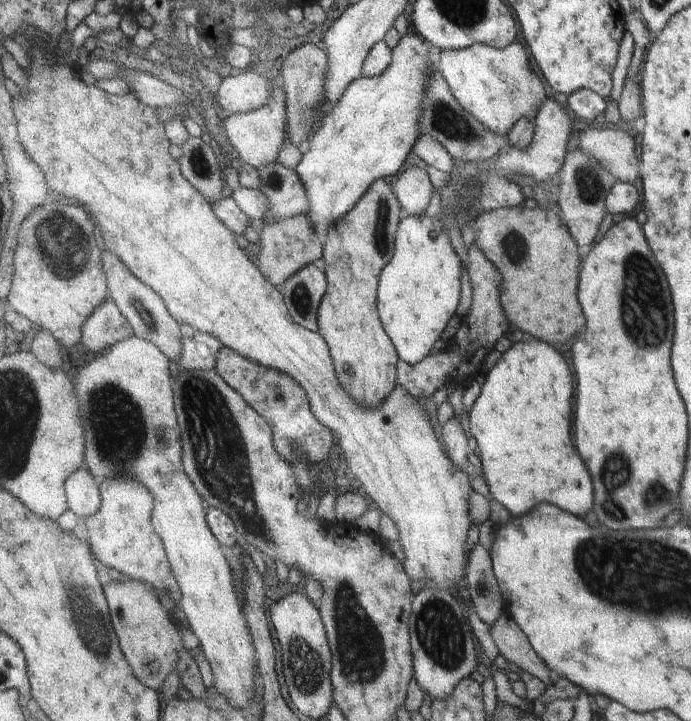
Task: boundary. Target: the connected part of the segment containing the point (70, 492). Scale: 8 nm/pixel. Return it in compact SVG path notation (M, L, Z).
M81 468L67 480L66 498L69 510L78 518L87 518L101 509L99 480L95 480L88 468Z

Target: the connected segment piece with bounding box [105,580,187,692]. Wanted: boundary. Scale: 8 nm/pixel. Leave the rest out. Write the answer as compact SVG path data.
M137 580L109 582L105 586L105 592L107 592L115 632L119 636L119 642L123 644L123 652L129 664L133 666L133 672L139 676L143 684L159 692L167 674L177 673L176 665L180 650L187 649L183 645L177 626L169 620L159 600L153 596L153 592L147 590L143 582Z

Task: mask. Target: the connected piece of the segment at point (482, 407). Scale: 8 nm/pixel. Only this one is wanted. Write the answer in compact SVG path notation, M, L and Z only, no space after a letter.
M527 336L512 344L485 376L480 395L469 414L471 436L477 440L481 450L481 456L478 457L483 464L483 474L487 478L490 495L495 496L494 499L507 509L511 517L524 516L531 512L535 505L547 502L581 519L585 514L594 511L593 480L589 468L585 466L585 460L579 456L573 444L571 434L573 376L565 358L553 346Z

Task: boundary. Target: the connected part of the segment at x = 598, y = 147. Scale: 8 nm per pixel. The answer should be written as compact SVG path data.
M591 125L575 136L580 152L601 164L616 180L632 183L639 178L639 158L629 134Z

